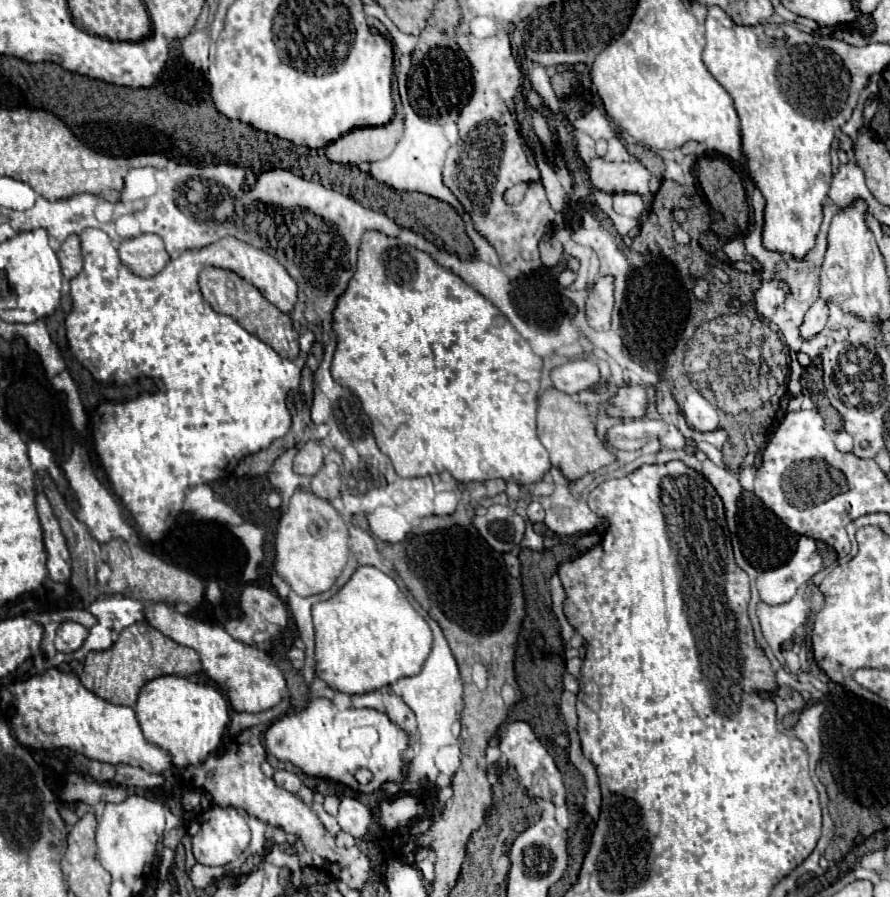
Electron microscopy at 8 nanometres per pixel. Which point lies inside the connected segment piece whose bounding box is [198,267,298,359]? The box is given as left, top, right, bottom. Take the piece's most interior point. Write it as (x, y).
(227, 293)

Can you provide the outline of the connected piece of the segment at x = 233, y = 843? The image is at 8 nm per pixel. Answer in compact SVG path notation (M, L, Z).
M214 805L212 809L200 813L196 821L192 821L188 835L192 841L194 857L202 865L228 865L230 861L238 859L248 849L250 843L250 829L248 829L246 815L234 807Z

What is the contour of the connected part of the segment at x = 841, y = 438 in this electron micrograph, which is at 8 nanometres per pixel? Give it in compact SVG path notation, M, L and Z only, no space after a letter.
M844 429L836 433L834 443L836 443L838 451L852 451L852 435L848 435Z

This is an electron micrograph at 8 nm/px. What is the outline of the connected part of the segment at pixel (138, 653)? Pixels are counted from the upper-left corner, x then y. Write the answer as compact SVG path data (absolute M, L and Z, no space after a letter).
M140 622L132 627L126 627L110 649L88 653L80 681L84 683L84 687L88 687L88 691L96 693L98 697L102 697L114 705L134 707L140 689L148 681L152 681L160 675L188 677L188 675L200 673L200 669L202 669L200 655L194 649L178 645L176 641L164 637L160 631L152 629L149 624Z

